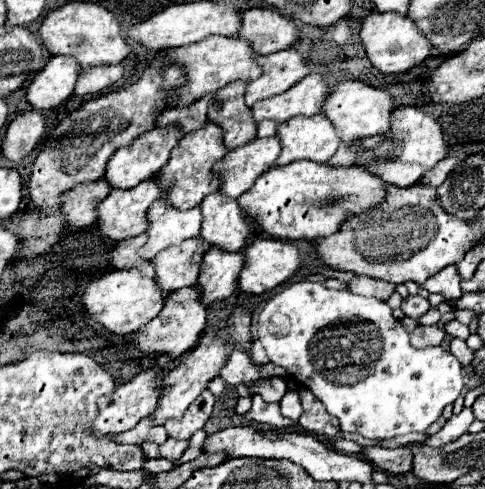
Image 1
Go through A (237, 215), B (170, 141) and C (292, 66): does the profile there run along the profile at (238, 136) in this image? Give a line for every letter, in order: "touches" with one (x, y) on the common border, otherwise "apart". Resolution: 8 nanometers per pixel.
A: apart
B: apart
C: touches (244, 96)

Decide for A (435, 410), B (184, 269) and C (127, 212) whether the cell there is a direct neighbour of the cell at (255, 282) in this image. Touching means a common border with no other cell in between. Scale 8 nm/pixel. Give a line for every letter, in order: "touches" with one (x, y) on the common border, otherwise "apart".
A: touches (281, 286)
B: apart
C: apart

